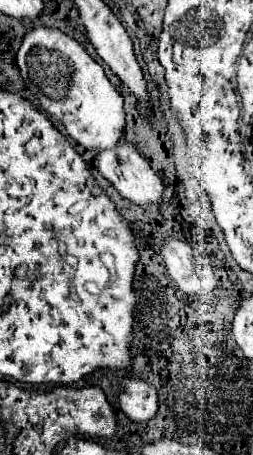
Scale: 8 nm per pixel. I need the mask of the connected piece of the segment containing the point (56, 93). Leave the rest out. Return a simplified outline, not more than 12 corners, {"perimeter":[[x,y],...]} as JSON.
{"perimeter":[[33,28],[17,66],[77,144],[123,140],[123,98],[77,40]]}

